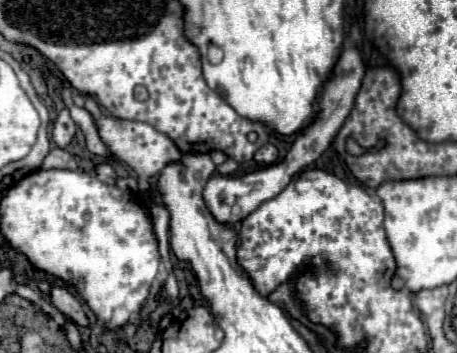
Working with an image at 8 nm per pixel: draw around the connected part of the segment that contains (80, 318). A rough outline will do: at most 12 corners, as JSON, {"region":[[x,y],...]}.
{"region":[[51,286],[53,306],[79,324],[89,324],[81,304],[67,288]]}

